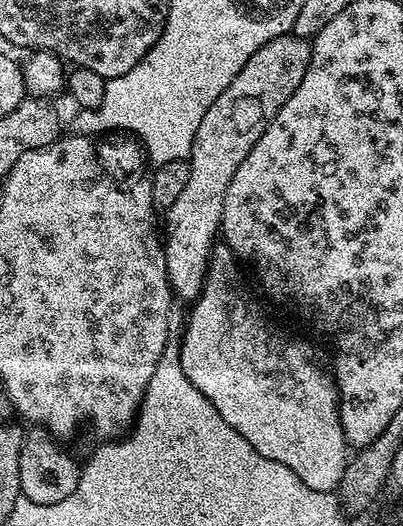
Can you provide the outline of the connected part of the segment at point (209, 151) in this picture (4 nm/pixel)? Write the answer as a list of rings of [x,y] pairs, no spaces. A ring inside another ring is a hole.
[[[295,35],[275,37],[270,43],[266,43],[254,53],[222,95],[214,99],[210,105],[210,111],[206,111],[202,119],[202,127],[198,127],[198,135],[194,137],[192,144],[192,156],[188,161],[190,167],[190,180],[186,183],[182,195],[178,195],[174,207],[170,207],[162,217],[162,244],[164,246],[164,258],[166,259],[166,271],[168,282],[172,284],[173,294],[187,303],[195,302],[200,292],[204,290],[204,281],[208,277],[208,266],[212,254],[218,244],[218,234],[221,232],[220,220],[222,219],[222,207],[226,203],[226,191],[230,188],[230,179],[234,179],[234,171],[254,151],[254,143],[266,131],[266,127],[282,111],[286,99],[298,91],[298,83],[308,70],[308,60],[312,58],[312,46],[305,38]]]

